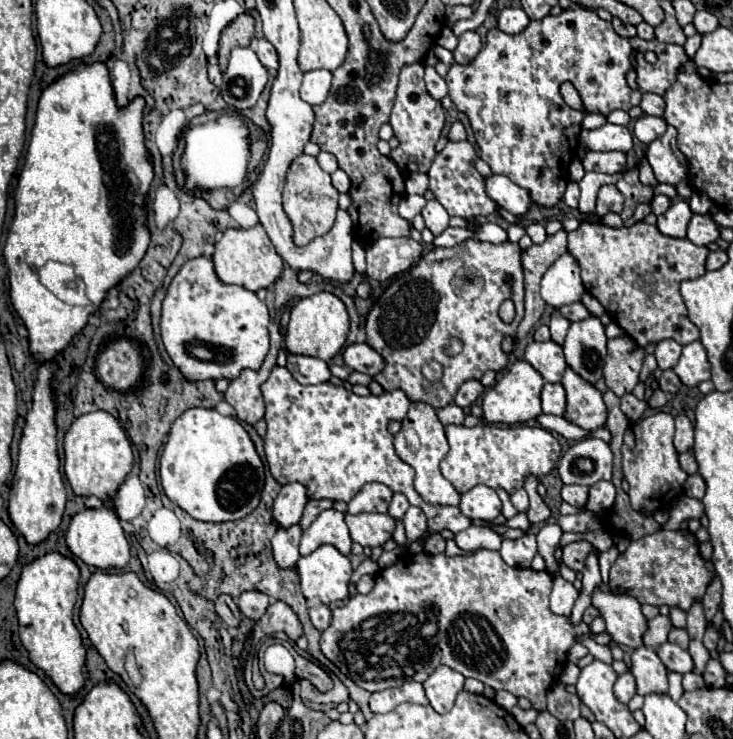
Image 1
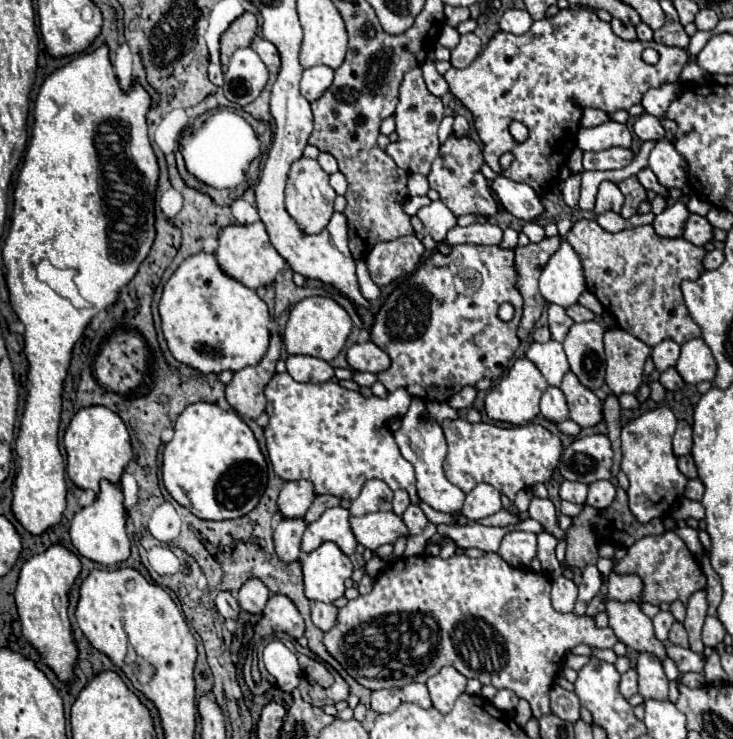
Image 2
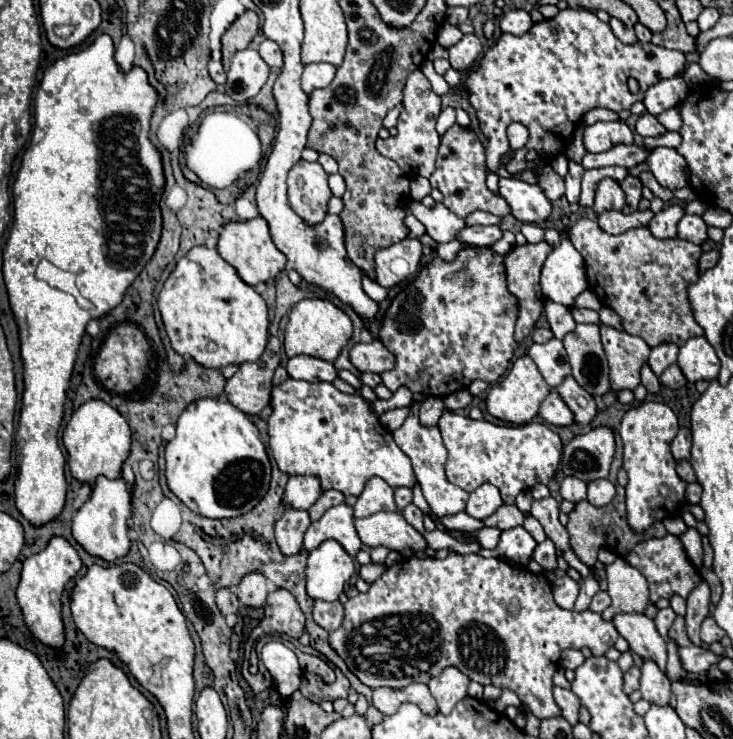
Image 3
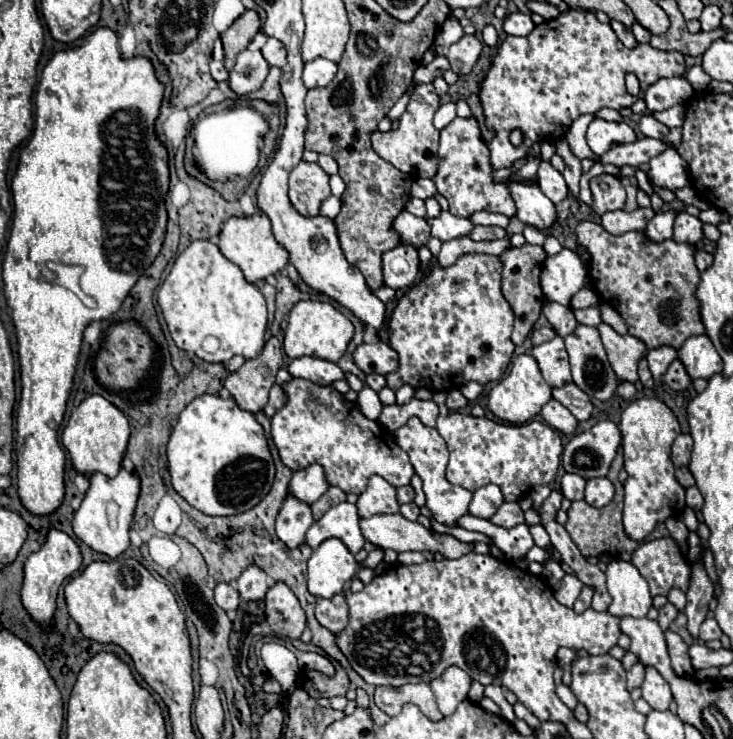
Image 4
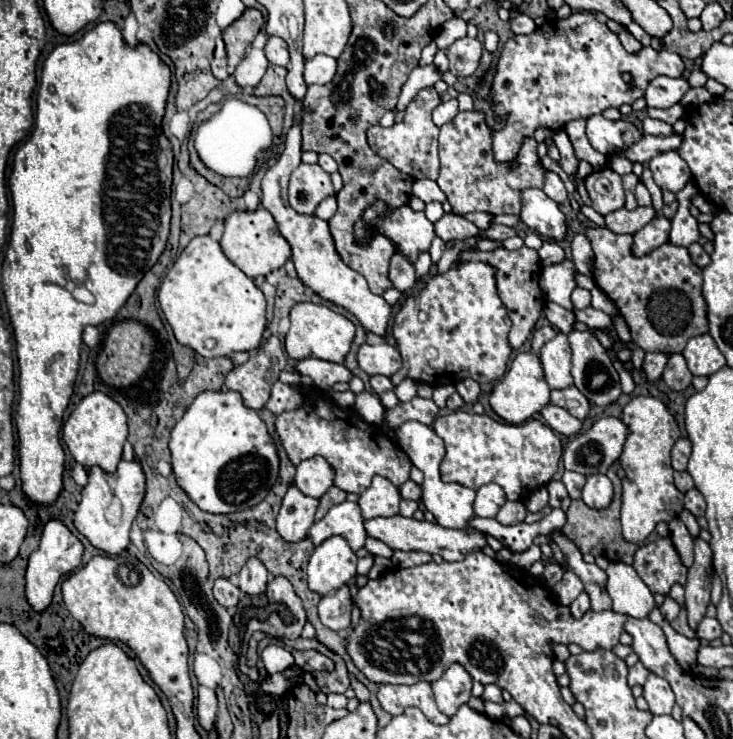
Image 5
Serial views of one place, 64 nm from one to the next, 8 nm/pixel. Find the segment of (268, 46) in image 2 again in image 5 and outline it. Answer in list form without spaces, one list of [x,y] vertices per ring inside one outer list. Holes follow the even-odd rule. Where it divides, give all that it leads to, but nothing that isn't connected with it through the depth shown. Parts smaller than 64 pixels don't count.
[[[270,36],[264,50],[266,50],[266,58],[268,58],[270,64],[274,64],[274,66],[288,66],[290,64],[288,44],[282,38]]]

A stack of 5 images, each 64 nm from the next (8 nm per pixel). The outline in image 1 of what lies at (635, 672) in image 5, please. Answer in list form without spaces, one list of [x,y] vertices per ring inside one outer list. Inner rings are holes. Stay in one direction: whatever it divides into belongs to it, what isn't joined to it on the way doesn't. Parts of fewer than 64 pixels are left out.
[[[630,672],[618,676],[618,680],[614,684],[614,694],[624,704],[628,704],[630,698],[636,694],[636,680],[634,680],[634,676]]]

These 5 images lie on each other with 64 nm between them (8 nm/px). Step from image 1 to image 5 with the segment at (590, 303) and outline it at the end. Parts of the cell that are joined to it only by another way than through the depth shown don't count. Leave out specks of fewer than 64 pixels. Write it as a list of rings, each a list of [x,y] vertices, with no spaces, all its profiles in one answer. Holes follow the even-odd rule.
[[[574,288],[574,292],[572,292],[572,304],[578,310],[590,306],[590,292],[584,290],[584,288]]]

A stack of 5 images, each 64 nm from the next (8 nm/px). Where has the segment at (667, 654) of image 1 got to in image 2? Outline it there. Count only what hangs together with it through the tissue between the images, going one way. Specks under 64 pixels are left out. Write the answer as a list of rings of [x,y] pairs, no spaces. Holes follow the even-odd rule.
[[[668,644],[668,656],[676,662],[678,670],[684,674],[684,672],[702,672],[704,670],[704,664],[706,664],[706,656],[704,654],[698,654],[690,648],[682,648],[682,646],[676,646],[676,644]]]

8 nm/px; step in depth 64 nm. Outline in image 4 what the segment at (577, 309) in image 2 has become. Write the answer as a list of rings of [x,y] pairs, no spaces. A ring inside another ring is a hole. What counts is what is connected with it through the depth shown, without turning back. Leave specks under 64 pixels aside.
[[[598,306],[584,308],[584,310],[574,310],[574,316],[584,326],[598,326],[598,324],[602,324],[602,316],[600,316],[600,308]]]

